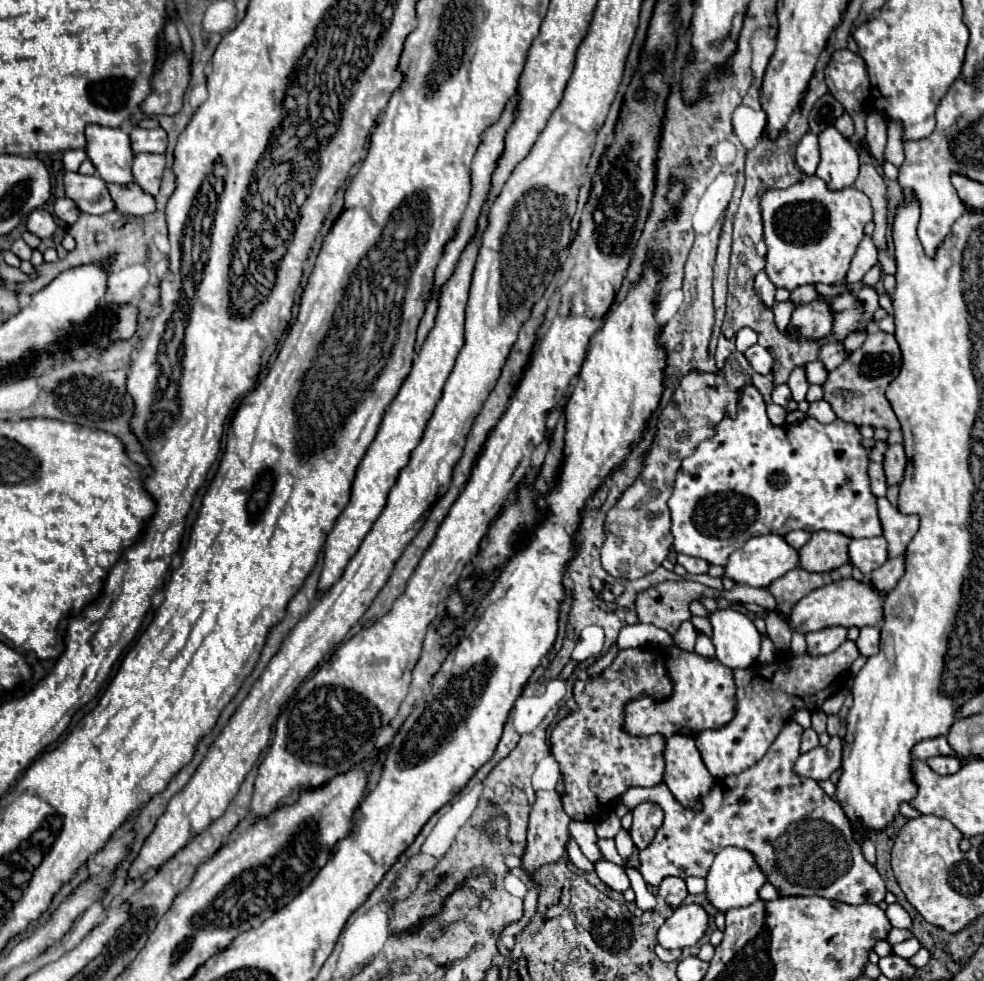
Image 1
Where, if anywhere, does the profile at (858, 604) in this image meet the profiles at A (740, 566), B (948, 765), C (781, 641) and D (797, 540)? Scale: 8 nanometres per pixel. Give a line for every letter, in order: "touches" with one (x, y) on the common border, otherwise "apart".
A: apart
B: apart
C: touches (787, 624)
D: apart

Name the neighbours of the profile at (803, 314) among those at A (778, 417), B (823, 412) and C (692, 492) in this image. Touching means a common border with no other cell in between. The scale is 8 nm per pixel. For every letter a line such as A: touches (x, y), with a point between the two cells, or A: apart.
A: apart
B: apart
C: apart

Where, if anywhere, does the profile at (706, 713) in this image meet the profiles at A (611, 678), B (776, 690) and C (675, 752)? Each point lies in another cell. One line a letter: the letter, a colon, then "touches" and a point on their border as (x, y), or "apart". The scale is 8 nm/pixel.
A: touches (654, 701)
B: touches (735, 709)
C: touches (683, 734)

